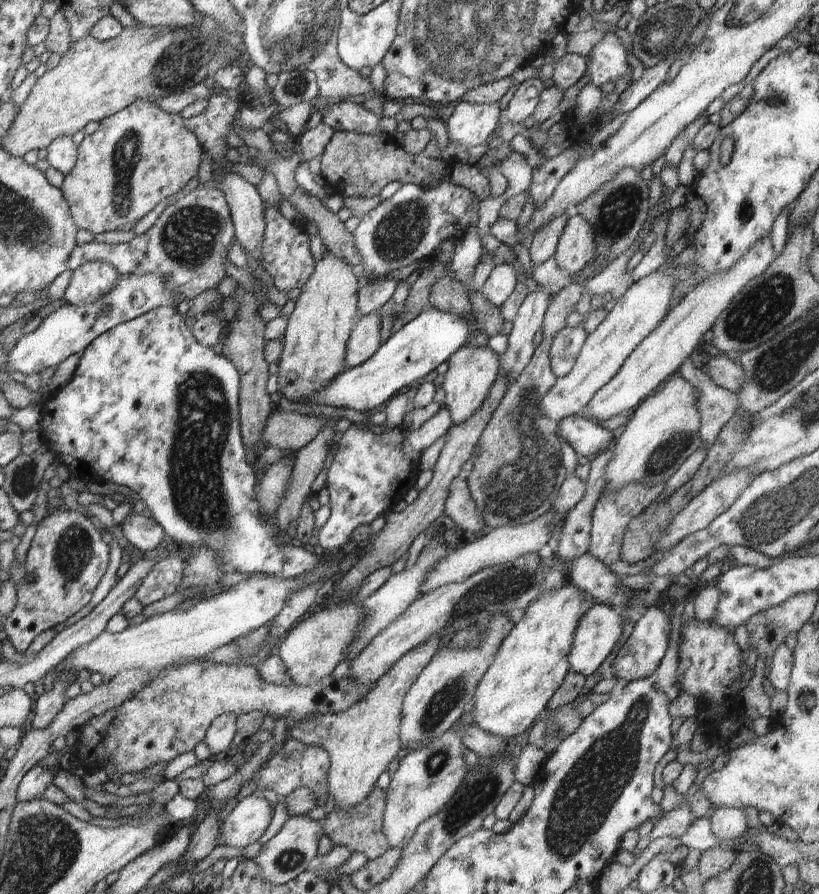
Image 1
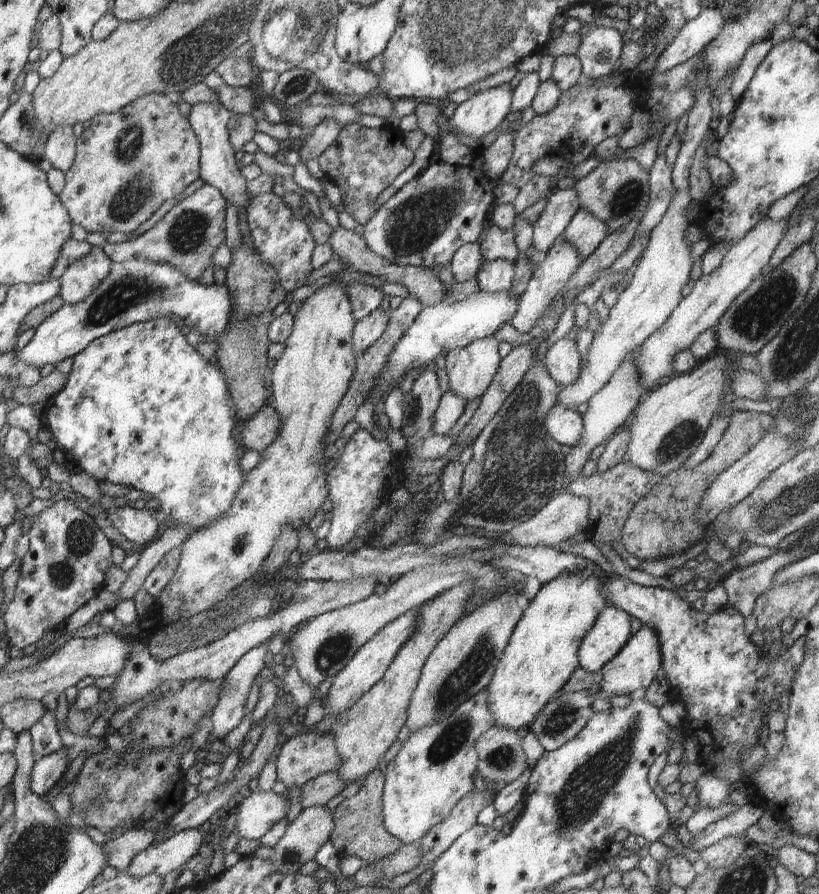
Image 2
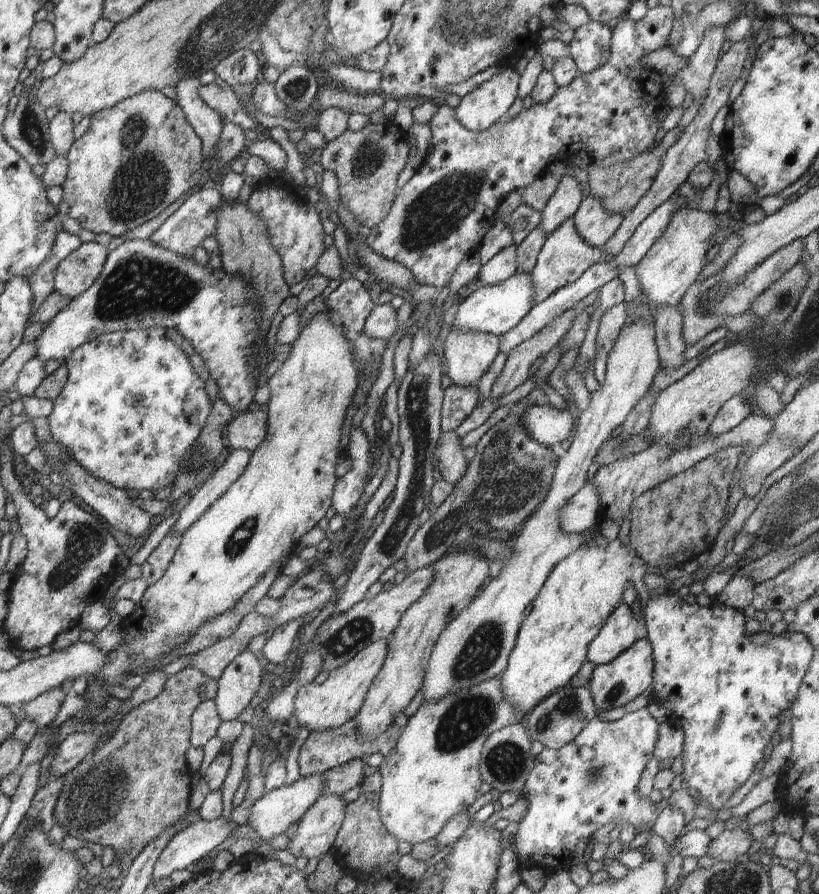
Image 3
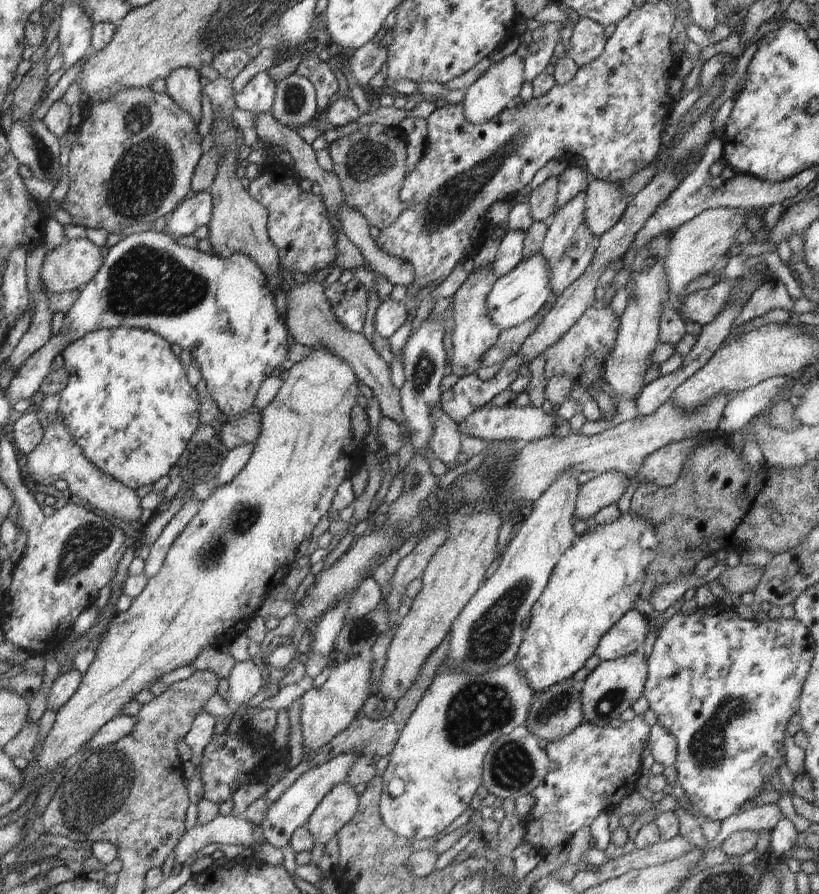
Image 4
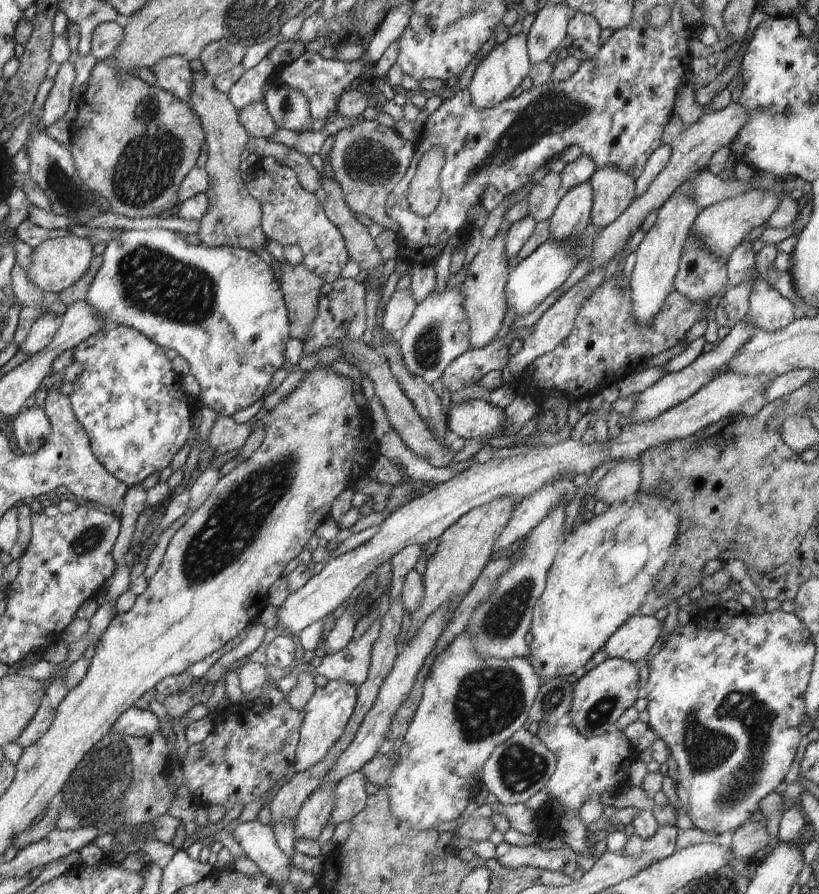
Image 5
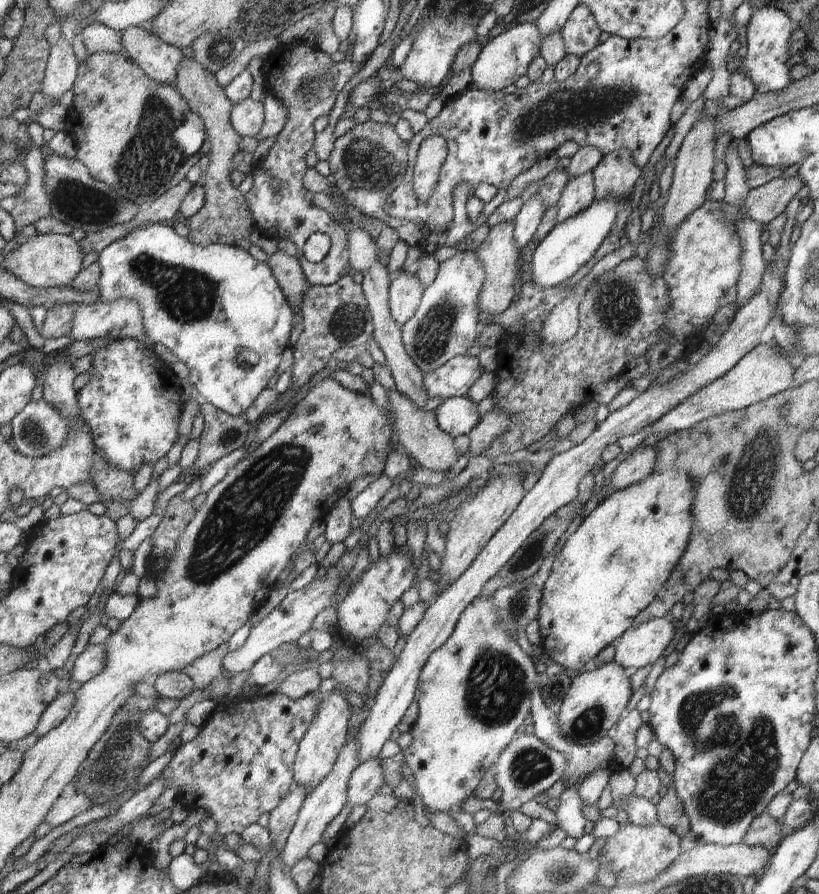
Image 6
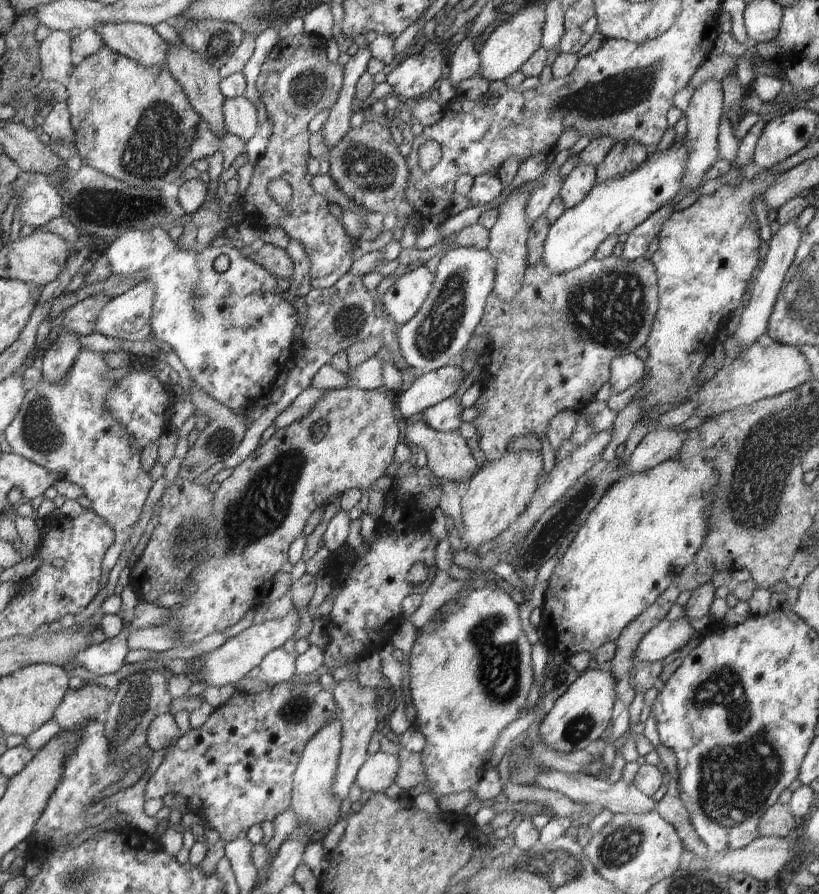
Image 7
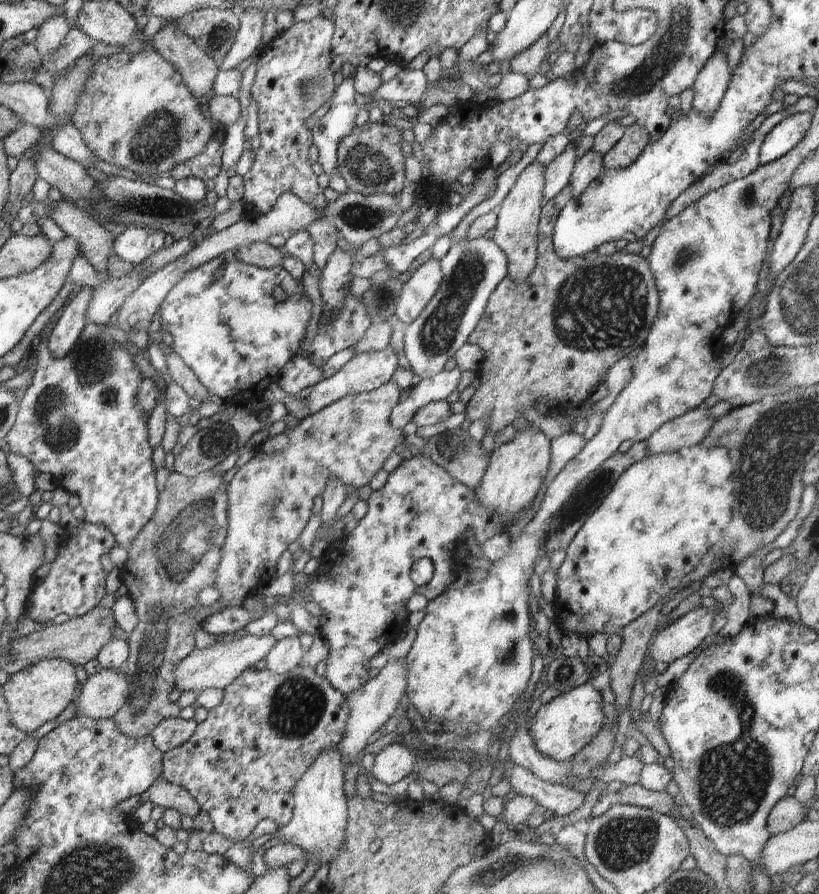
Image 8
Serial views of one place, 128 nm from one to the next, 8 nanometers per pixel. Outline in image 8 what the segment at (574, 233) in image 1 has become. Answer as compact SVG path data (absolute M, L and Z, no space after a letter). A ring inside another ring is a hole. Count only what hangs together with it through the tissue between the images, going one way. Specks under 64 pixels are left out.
M633 124L626 127L620 142L603 156L604 169L628 168L632 162L638 160L649 142L648 132L642 126Z

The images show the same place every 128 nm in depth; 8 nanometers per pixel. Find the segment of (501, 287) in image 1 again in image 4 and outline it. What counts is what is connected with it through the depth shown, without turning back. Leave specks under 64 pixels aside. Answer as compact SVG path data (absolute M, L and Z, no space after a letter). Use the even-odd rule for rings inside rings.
M522 230L509 231L501 238L500 246L492 266L498 278L512 272L523 259L523 242L525 233Z

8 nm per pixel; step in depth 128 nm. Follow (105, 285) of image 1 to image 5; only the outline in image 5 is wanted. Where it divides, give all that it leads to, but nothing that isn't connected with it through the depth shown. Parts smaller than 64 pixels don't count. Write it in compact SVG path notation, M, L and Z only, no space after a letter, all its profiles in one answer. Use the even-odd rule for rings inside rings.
M73 234L45 240L34 248L34 252L30 256L32 264L26 270L28 282L32 282L44 292L52 292L52 294L62 292L65 288L76 283L76 280L80 280L84 276L84 272L90 268L90 262L94 257L92 247L93 245L86 237L82 238Z

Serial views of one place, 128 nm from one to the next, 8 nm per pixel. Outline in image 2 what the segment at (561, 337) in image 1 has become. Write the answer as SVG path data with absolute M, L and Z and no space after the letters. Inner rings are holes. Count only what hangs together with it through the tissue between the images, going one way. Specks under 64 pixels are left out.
M564 337L542 352L541 357L545 359L547 371L559 385L568 386L580 376L582 366L576 341L577 339Z

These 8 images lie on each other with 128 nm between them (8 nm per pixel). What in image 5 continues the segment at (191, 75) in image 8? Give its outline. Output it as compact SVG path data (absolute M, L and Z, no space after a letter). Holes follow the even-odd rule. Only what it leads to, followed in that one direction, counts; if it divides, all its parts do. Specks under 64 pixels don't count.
M192 72L190 84L190 107L200 118L208 145L208 160L205 165L208 174L206 196L209 204L204 218L199 221L197 232L202 245L209 247L240 247L254 252L265 248L267 236L261 227L262 210L258 200L248 192L247 185L240 177L240 154L246 149L249 134L238 122L238 110L230 99L214 88L213 77L205 72Z

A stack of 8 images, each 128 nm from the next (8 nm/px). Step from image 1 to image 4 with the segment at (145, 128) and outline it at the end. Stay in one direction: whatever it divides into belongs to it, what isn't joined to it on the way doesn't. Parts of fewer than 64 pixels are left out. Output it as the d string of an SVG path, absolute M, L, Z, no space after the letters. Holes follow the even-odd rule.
M149 87L142 88L126 88L116 92L110 100L96 100L96 102L88 102L88 105L81 112L81 122L78 124L78 138L74 142L71 152L69 153L69 160L67 164L67 175L70 178L69 190L65 198L61 202L61 208L64 209L72 218L78 220L78 225L82 224L87 228L104 228L106 232L112 234L117 232L119 228L126 228L126 226L134 226L140 222L154 222L162 216L170 214L183 200L186 194L190 192L192 174L202 153L202 138L198 133L198 125L192 116L176 104L171 96L166 93L158 93L152 91Z

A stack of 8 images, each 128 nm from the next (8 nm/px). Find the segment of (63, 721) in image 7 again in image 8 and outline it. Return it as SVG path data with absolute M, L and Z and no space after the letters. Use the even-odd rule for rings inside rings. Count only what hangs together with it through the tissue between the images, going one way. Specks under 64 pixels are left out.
M111 669L89 676L80 694L76 694L76 717L111 719L127 702L129 691L125 678L125 674L118 674Z

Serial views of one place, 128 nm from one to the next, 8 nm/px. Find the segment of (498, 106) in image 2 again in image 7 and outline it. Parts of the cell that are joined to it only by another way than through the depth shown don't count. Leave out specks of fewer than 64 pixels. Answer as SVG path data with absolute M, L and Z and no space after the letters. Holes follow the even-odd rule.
M540 4L518 8L506 22L495 28L479 51L482 78L486 78L488 82L506 80L510 74L520 70L520 66L541 46L545 10L546 6Z

